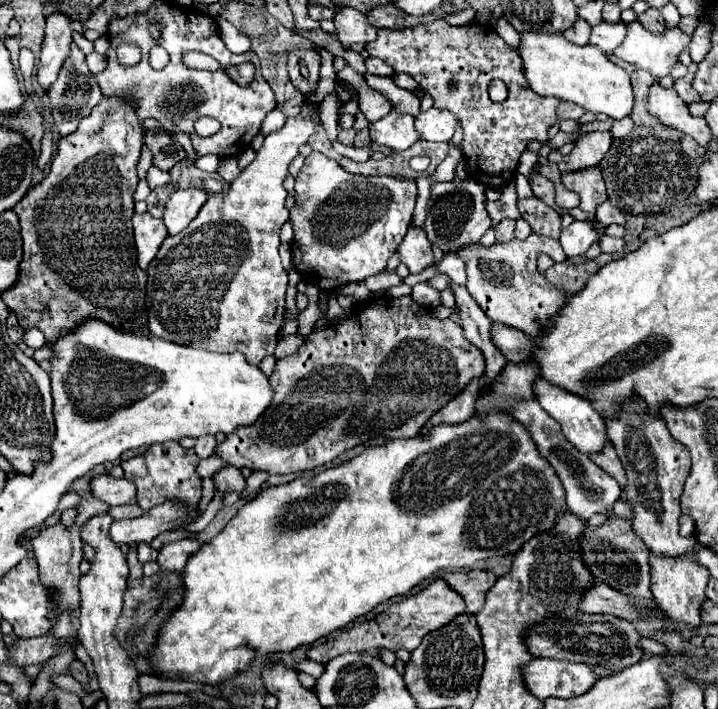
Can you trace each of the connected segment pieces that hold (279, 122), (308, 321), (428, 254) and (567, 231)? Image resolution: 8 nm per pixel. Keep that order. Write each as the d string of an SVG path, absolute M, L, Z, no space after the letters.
M275 108L275 110L269 112L265 117L265 120L261 126L261 131L263 130L263 133L266 136L272 131L280 129L285 122L285 115L279 110L279 108Z
M299 282L299 292L303 292L309 298L307 308L299 314L299 330L297 330L297 334L301 334L305 338L313 332L313 326L323 316L323 312L319 308L319 290L317 288L309 288L305 282Z
M411 226L407 230L403 244L399 244L397 248L397 256L399 256L399 262L403 262L411 270L411 274L425 270L433 262L431 242L427 240L421 226Z
M573 222L571 226L561 230L559 238L559 244L563 246L567 258L583 256L595 242L599 242L599 234L591 222Z

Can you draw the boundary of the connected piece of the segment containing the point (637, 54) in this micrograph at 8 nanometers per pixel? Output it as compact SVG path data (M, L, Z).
M639 22L627 26L625 42L621 42L613 54L637 68L651 72L655 78L663 78L671 72L681 50L689 46L691 38L679 28L667 30L663 36L651 36Z

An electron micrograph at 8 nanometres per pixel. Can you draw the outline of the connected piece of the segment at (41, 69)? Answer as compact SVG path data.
M51 14L47 18L47 28L45 28L45 40L39 56L39 66L37 66L37 82L47 92L51 84L57 80L59 68L63 60L67 58L67 50L73 42L73 30L71 30L71 20L63 14Z

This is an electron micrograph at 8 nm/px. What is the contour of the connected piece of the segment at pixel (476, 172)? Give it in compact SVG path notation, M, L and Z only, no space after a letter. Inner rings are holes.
M435 20L407 30L379 30L377 40L367 44L367 52L381 58L395 72L413 76L419 88L433 98L435 108L449 110L461 120L465 170L469 178L487 188L507 186L517 172L519 158L527 150L529 140L545 144L549 140L547 130L557 122L555 108L559 100L541 98L527 86L519 52L507 46L491 26L475 22L451 26L445 20ZM493 78L507 84L507 102L491 102L487 86Z

